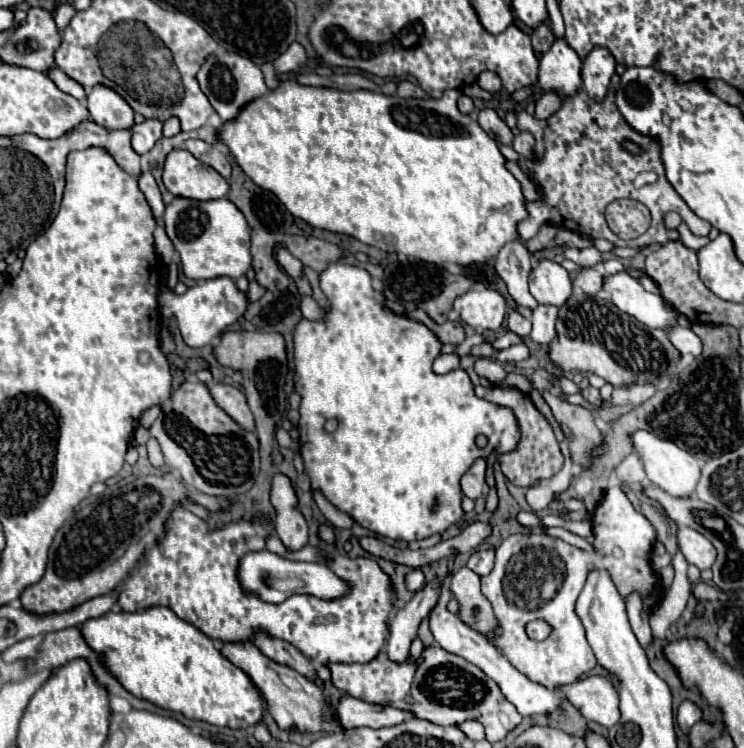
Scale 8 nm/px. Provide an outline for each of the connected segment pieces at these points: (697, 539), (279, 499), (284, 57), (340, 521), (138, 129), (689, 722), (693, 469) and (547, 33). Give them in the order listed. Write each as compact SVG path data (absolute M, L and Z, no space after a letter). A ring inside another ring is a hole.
M679 526L677 542L679 542L679 550L683 552L683 556L687 558L689 564L697 566L699 570L705 570L713 564L717 552L715 552L713 544L697 530L691 530L689 526Z
M273 476L271 502L277 510L275 518L275 534L281 538L289 552L301 550L309 540L309 530L303 514L297 508L297 496L287 476Z
M293 42L279 58L275 58L273 66L279 74L297 72L305 64L305 48L299 42Z
M319 490L313 492L315 496L315 502L319 506L319 510L323 512L323 516L337 528L351 528L355 524L355 520L347 514L347 512L341 512L339 508L335 508L331 502L327 502L327 498L323 498L323 494L319 494Z
M147 118L143 124L135 124L131 128L133 150L137 154L149 152L153 148L153 144L161 138L161 130L163 130L163 124L159 120L153 120L153 118Z
M681 702L677 710L677 724L683 732L687 732L687 726L693 726L701 720L701 710L693 702Z
M635 430L635 432L629 434L629 438L631 438L631 444L633 444L633 452L643 462L643 468L645 468L647 478L655 486L659 486L665 492L669 492L671 496L679 496L679 498L691 496L695 492L695 486L697 486L697 480L699 480L701 474L699 474L697 460L689 452L681 450L673 442L667 442L667 440L655 436L653 432L647 432L647 430Z
M541 24L539 28L535 28L535 30L533 30L531 40L533 40L533 48L537 48L539 52L547 52L547 50L551 48L551 44L553 44L555 36L553 36L553 32L551 32L549 24Z

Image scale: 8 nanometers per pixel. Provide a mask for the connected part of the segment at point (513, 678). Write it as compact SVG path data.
M445 588L441 600L439 600L439 602L435 604L435 608L429 612L429 630L431 630L435 642L437 642L441 648L445 648L447 652L453 652L453 654L457 654L457 656L463 656L463 658L469 660L471 664L479 666L489 678L493 678L493 680L499 684L499 688L501 688L501 692L505 694L505 698L507 698L511 704L515 704L515 708L517 708L517 712L519 712L521 716L549 714L549 712L553 712L555 708L559 708L559 696L557 696L555 692L547 690L547 688L541 686L541 684L531 682L527 676L523 676L519 670L515 670L515 668L511 666L511 662L507 662L507 658L503 658L495 646L491 646L479 632L475 632L475 630L471 630L469 626L465 626L455 614L451 614L451 612L447 610L447 602L449 602L449 600L451 600L451 598L449 598L449 592L447 592L447 588Z

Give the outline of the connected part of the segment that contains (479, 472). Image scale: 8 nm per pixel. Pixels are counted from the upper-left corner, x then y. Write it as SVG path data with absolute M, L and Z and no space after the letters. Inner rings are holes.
M479 458L473 462L471 470L467 470L467 474L463 474L461 490L467 498L477 500L481 496L483 488L485 488L485 460Z

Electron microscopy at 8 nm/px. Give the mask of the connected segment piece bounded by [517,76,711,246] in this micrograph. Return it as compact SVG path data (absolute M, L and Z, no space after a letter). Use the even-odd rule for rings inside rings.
M613 76L607 96L597 102L587 96L583 88L579 88L573 96L565 98L563 106L547 120L537 120L525 110L517 114L517 128L533 133L535 142L535 158L539 162L527 162L527 158L519 158L519 168L539 184L541 198L535 202L527 202L527 218L517 224L517 232L523 240L533 238L541 224L551 222L559 228L567 228L571 232L583 234L591 240L605 238L615 246L649 246L649 244L667 244L669 240L677 240L679 234L665 226L663 216L667 212L677 212L689 230L695 236L707 236L711 224L699 218L683 198L673 190L673 186L665 178L665 166L661 160L661 146L655 138L643 136L633 130L619 108L615 106L615 92L619 88L619 78ZM621 140L633 140L641 144L641 148L649 150L641 156L633 156L621 148ZM639 172L655 172L657 180L653 184L635 188L635 178ZM619 198L631 198L645 204L651 212L651 226L645 234L635 240L621 240L613 234L605 222L605 206Z

